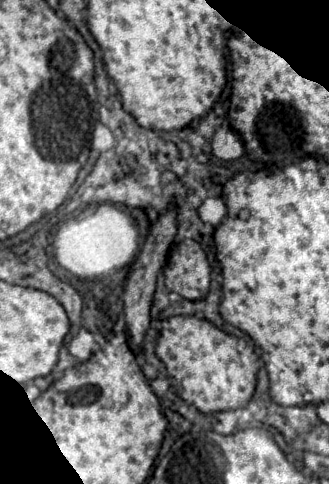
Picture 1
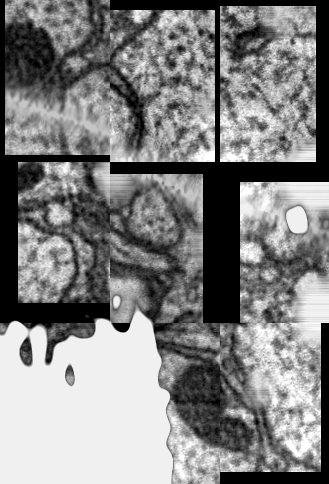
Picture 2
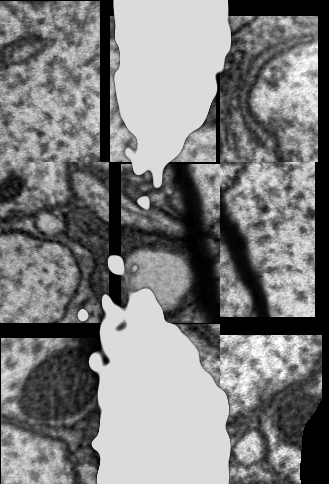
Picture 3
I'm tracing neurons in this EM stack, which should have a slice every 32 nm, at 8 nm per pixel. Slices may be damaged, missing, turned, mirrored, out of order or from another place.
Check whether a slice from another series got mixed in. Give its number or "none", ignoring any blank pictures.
none

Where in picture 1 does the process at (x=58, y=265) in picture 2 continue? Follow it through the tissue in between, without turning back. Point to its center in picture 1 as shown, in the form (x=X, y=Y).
(x=10, y=331)

